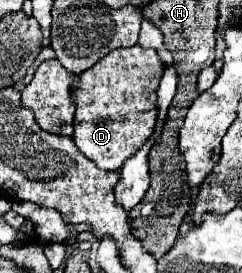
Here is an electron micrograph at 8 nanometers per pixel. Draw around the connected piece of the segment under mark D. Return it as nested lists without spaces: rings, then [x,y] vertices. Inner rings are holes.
[[[140,45],[120,47],[102,57],[96,65],[80,75],[76,91],[76,121],[74,143],[104,171],[118,171],[122,163],[132,157],[146,139],[154,133],[156,125],[156,89],[164,73],[164,63],[154,49]],[[106,99],[106,111],[100,111],[96,103]],[[114,99],[114,109],[110,101]]]

